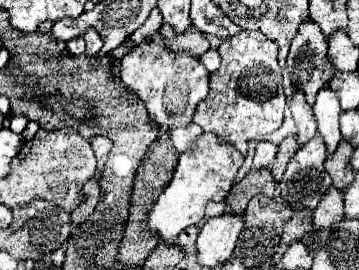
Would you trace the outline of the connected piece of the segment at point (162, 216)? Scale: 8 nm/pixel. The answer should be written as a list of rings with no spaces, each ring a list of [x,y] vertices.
[[[204,133],[200,141],[196,141],[190,153],[182,153],[178,159],[176,173],[172,181],[164,187],[160,197],[152,203],[148,211],[148,231],[158,235],[158,241],[172,245],[176,237],[192,225],[198,225],[204,219],[206,205],[210,201],[224,201],[226,193],[232,187],[232,181],[244,163],[244,157],[228,143],[222,143],[218,137]]]

